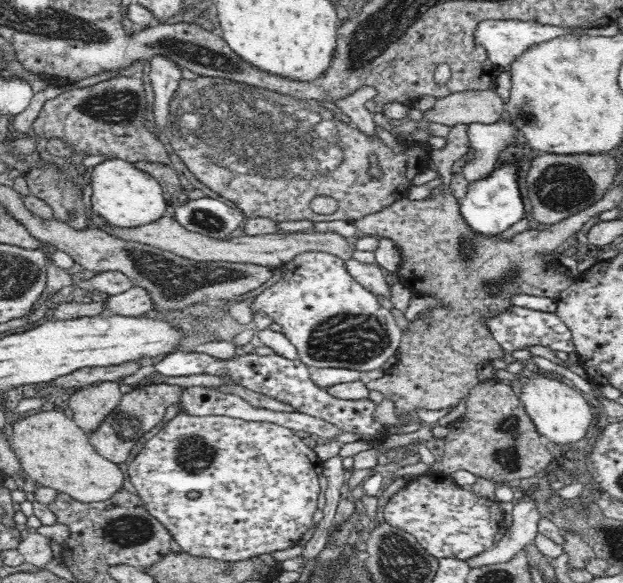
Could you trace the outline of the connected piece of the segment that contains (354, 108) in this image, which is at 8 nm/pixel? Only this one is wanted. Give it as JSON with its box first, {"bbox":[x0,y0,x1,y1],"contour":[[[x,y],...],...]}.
{"bbox":[334,86,377,134],"contour":[[[370,86],[362,87],[358,91],[354,91],[348,97],[342,99],[334,99],[334,105],[339,107],[344,115],[350,117],[352,123],[356,125],[362,132],[366,134],[374,134],[373,113],[368,111],[368,101],[377,95],[377,91]]]}

